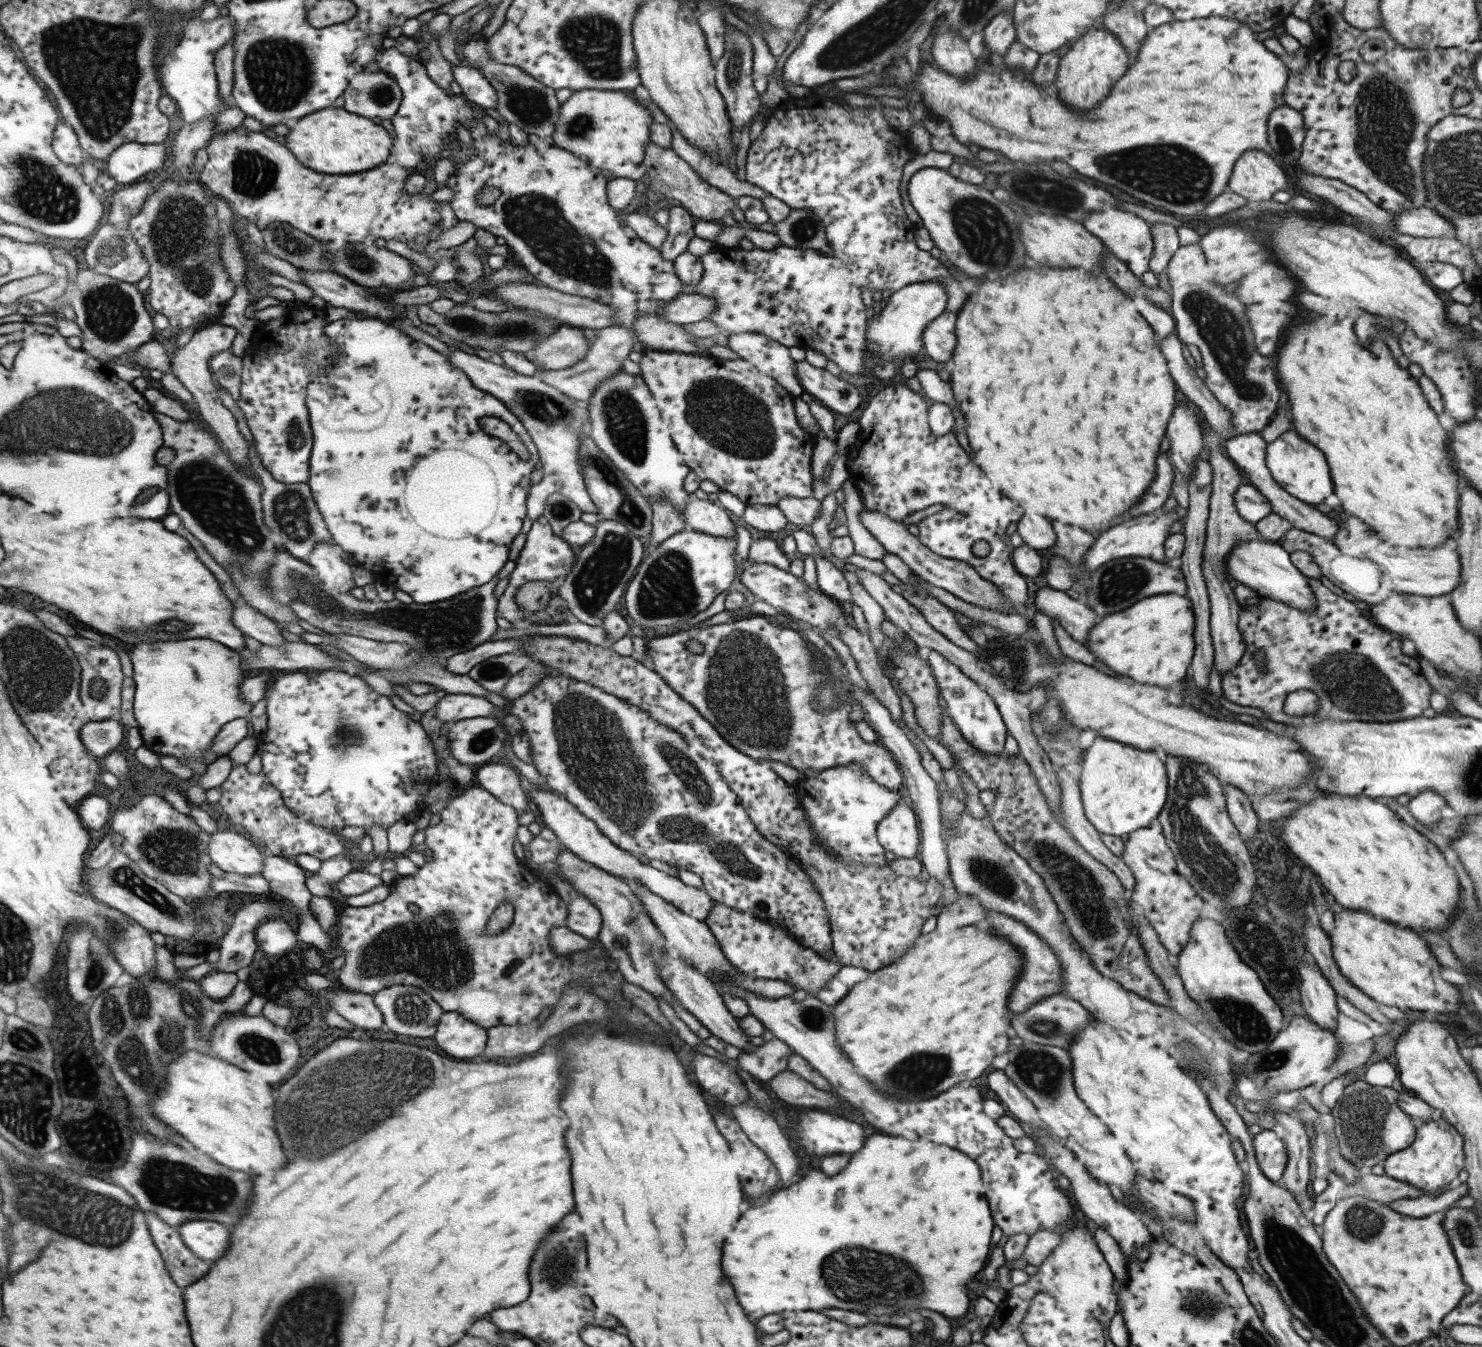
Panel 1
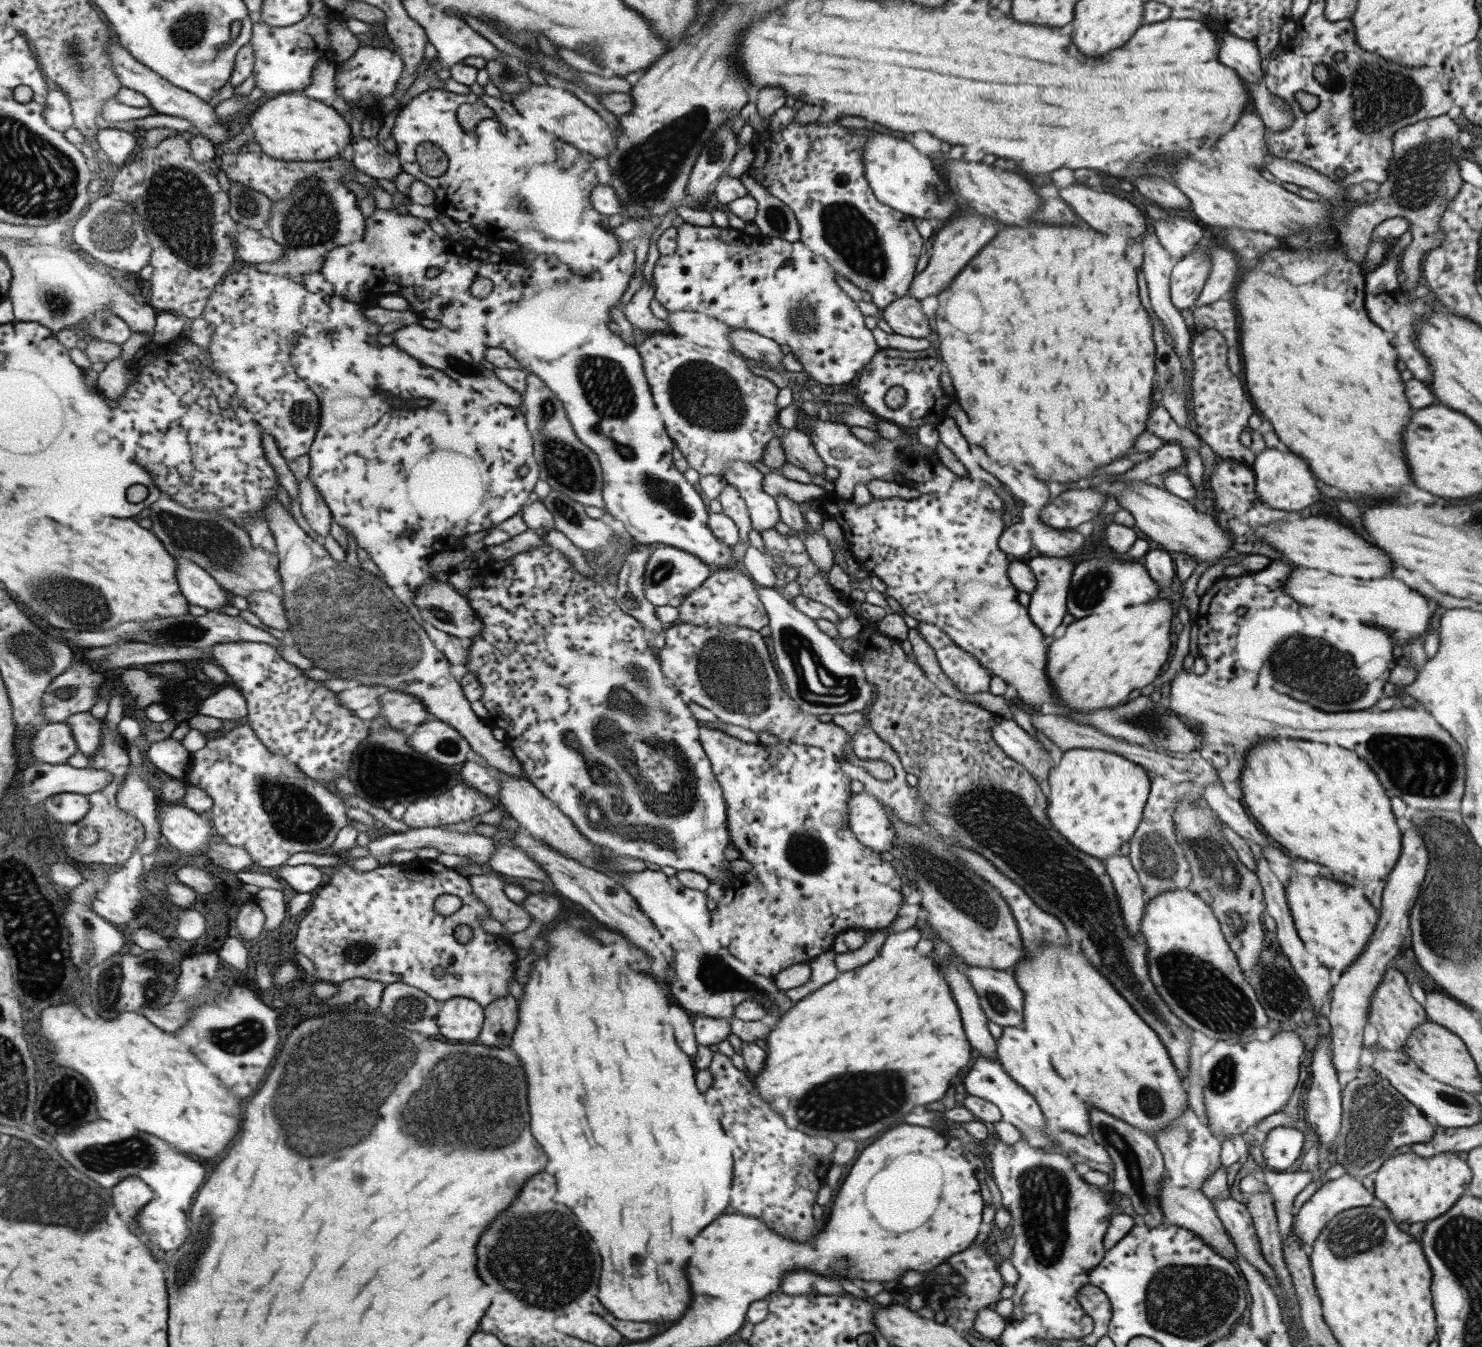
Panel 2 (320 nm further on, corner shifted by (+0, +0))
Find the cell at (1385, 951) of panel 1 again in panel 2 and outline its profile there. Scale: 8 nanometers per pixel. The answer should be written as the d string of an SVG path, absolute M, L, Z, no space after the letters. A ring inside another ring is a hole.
M1293 874L1284 885L1286 905L1301 942L1329 970L1342 973L1360 955L1378 921L1373 905L1359 888L1330 878Z

